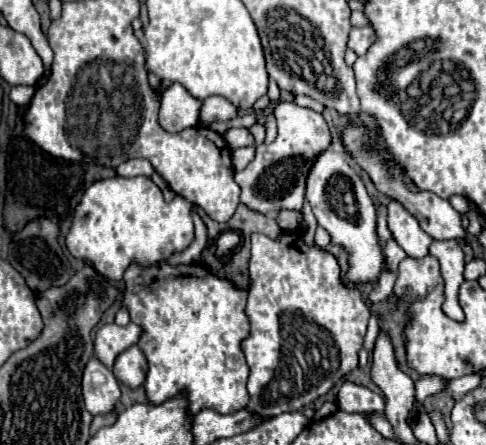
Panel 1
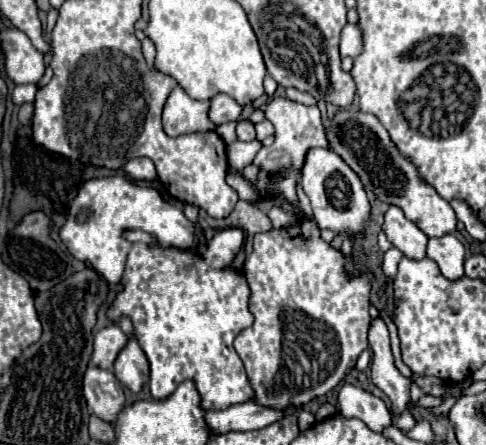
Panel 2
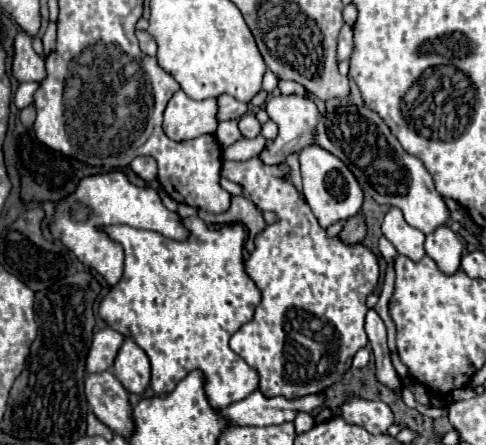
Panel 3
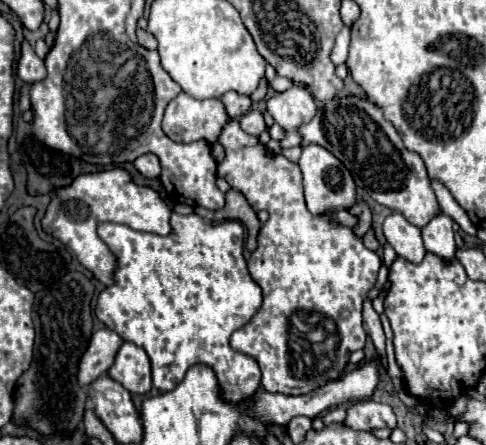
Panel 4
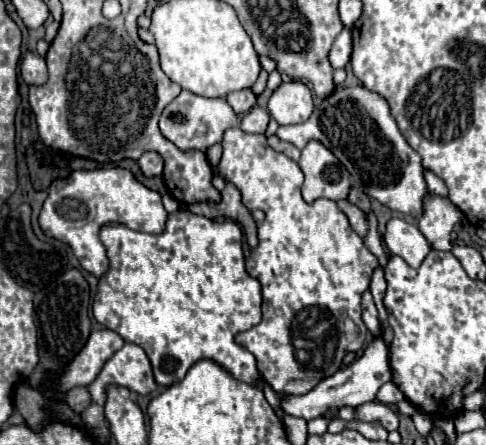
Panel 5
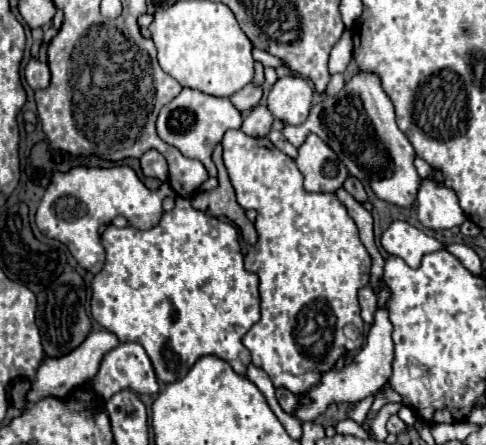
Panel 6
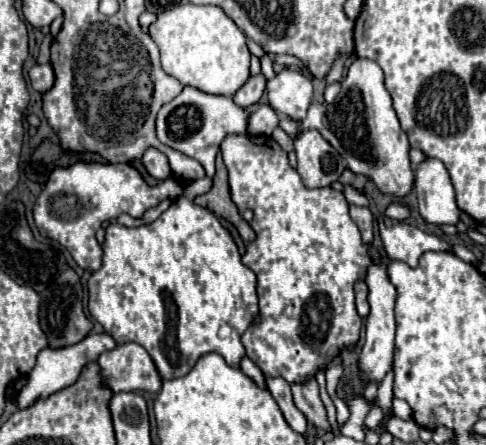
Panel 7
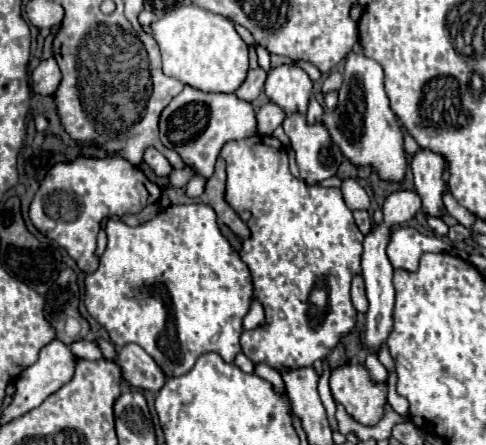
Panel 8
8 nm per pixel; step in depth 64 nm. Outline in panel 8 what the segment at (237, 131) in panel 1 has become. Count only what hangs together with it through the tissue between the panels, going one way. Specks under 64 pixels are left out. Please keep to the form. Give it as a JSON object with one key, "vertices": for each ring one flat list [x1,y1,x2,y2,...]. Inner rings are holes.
{"vertices":[[268,102,264,104,258,112,256,112,256,126,258,126,258,134,262,136,270,136,284,120,284,112,280,106]]}

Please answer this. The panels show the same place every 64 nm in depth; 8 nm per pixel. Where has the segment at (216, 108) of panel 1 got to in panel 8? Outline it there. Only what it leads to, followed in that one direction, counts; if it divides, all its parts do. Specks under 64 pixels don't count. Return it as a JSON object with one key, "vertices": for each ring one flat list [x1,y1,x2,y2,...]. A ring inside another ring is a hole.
{"vertices":[[262,68,250,70,244,84,236,90,236,96,244,102,254,102,258,98,258,94,262,92,262,88,264,88,264,80,266,80,266,72]]}

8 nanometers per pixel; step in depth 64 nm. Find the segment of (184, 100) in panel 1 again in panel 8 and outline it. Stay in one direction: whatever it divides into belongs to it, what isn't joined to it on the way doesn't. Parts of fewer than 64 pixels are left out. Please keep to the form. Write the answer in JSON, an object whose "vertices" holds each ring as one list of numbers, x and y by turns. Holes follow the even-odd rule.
{"vertices":[[190,86,162,110,160,114,160,140,166,148,176,150,188,164,170,174,174,188,184,188,192,176,210,178,214,174,216,158,228,140,242,140,256,134,256,118,250,102,238,100,234,94,208,94]]}

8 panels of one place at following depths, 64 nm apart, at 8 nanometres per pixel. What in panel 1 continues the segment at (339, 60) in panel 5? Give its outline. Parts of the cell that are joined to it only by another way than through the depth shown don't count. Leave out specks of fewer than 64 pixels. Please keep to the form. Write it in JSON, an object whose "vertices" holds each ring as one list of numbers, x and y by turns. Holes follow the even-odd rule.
{"vertices":[[372,26,366,28,352,28,350,32,350,40,348,40,348,48,352,48,358,56,362,56,364,52,368,52,368,48,376,42,376,32]]}

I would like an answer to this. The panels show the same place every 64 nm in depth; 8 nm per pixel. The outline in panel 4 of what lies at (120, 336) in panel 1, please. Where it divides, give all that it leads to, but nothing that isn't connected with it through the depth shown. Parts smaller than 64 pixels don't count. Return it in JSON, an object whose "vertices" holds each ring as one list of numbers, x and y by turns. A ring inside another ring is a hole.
{"vertices":[[102,328,102,330,94,332,94,336,90,340,90,346,80,360,78,382,82,386,86,386,92,380,96,380,98,376,102,376,114,364,114,356,120,350,122,342,124,340,108,328]]}

